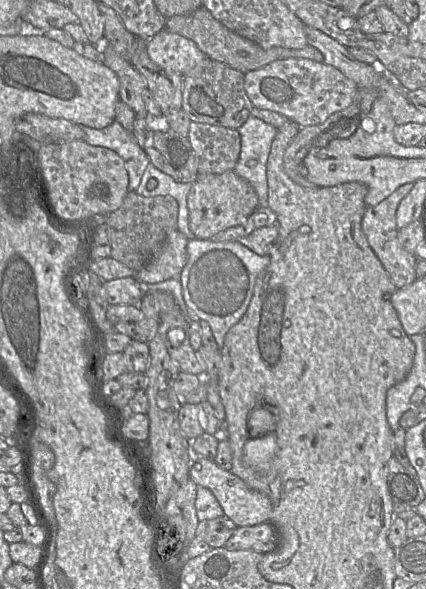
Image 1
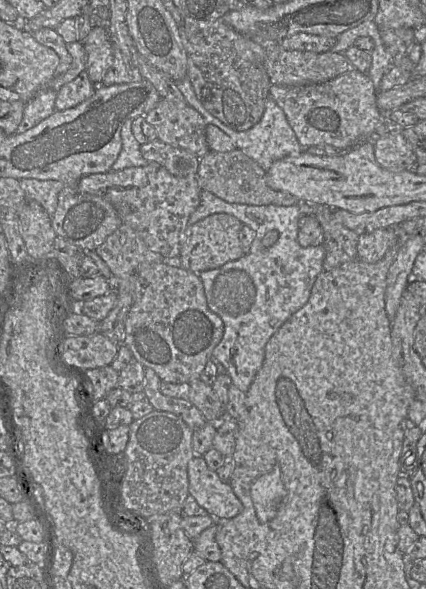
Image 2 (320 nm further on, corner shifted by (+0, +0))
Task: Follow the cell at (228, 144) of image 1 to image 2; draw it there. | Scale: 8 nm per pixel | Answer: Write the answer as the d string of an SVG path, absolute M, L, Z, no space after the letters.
M240 149L230 152L209 151L200 158L196 179L201 190L208 191L229 202L246 205L292 206L298 203L293 195L270 188L266 183L266 172Z

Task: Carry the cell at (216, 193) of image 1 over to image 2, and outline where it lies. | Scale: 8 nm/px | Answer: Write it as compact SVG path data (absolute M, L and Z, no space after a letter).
M226 213L212 214L195 224L188 225L179 255L181 267L200 274L242 257L244 255L240 242L242 226L243 224L236 217Z

